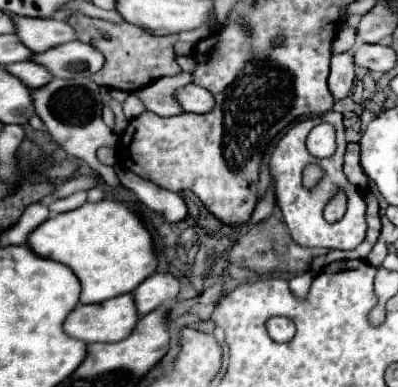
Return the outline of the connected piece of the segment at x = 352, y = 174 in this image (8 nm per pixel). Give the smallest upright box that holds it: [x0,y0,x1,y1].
[344,143,368,189]

